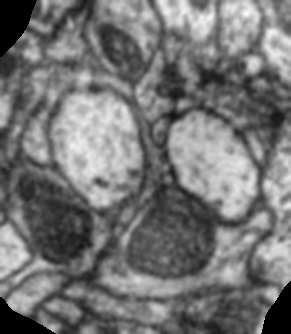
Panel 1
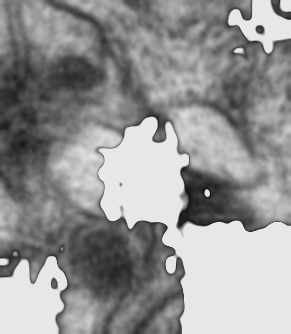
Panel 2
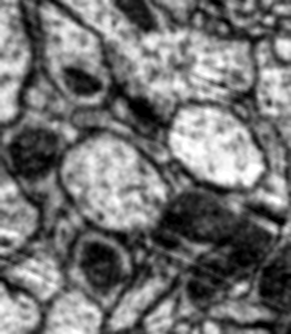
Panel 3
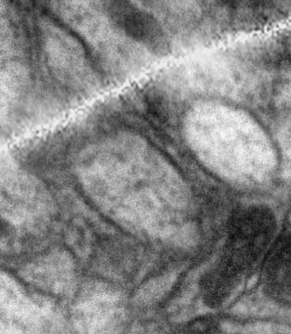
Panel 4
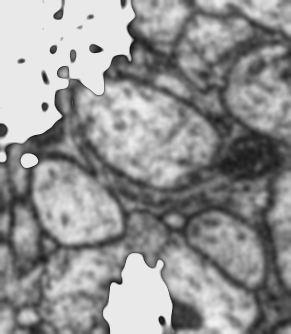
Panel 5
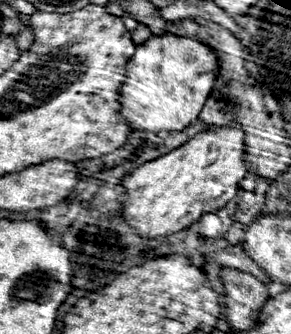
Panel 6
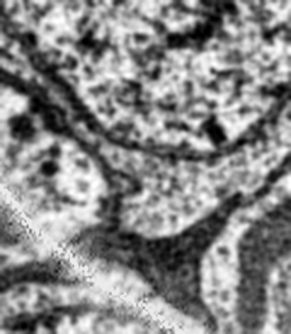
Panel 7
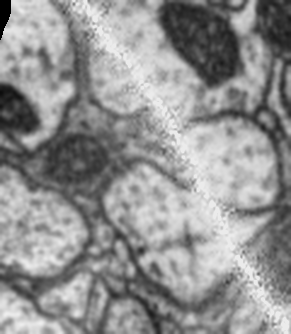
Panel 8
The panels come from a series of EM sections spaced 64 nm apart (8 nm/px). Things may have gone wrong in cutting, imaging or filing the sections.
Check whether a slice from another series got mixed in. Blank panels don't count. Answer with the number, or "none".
7

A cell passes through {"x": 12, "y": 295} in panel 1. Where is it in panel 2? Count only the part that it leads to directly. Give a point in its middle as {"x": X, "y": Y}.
{"x": 202, "y": 215}

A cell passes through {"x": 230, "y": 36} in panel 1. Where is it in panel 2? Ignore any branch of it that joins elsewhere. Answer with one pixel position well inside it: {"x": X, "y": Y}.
{"x": 169, "y": 3}

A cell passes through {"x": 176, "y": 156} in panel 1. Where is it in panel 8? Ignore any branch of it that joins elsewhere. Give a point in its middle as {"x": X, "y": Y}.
{"x": 237, "y": 162}

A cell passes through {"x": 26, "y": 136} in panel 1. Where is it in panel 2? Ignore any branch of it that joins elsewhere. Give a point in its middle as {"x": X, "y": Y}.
{"x": 50, "y": 211}

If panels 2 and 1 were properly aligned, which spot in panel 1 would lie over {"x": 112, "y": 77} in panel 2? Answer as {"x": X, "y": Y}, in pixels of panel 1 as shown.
{"x": 153, "y": 75}

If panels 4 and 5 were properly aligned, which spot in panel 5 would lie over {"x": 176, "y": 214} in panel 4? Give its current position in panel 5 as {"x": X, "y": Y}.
{"x": 114, "y": 122}

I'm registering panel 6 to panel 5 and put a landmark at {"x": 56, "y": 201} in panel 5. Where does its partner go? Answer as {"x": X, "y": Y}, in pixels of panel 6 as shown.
{"x": 169, "y": 69}

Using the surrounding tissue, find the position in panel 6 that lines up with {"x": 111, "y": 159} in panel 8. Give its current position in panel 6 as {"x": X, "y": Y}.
{"x": 123, "y": 203}

